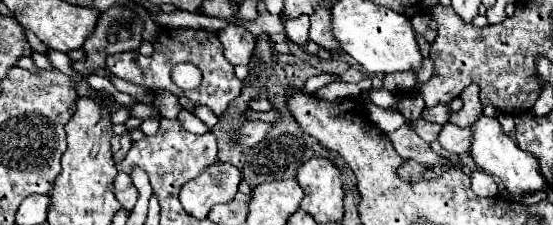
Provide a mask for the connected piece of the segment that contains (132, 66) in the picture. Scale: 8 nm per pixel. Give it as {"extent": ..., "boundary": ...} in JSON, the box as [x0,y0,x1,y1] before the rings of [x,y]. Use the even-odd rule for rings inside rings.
{"extent":[108,28,242,116],"boundary":[[[164,28],[160,32],[160,40],[154,42],[154,54],[150,58],[144,58],[140,52],[120,52],[108,56],[108,68],[112,74],[118,78],[144,86],[152,92],[160,90],[170,90],[176,96],[186,96],[194,104],[208,106],[216,116],[222,116],[222,112],[228,108],[228,104],[238,98],[242,90],[242,82],[234,74],[234,66],[224,58],[222,44],[218,40],[216,32],[206,32],[206,30],[174,30],[174,28]],[[178,62],[192,62],[202,70],[202,84],[194,90],[182,90],[170,80],[170,68]]]}

